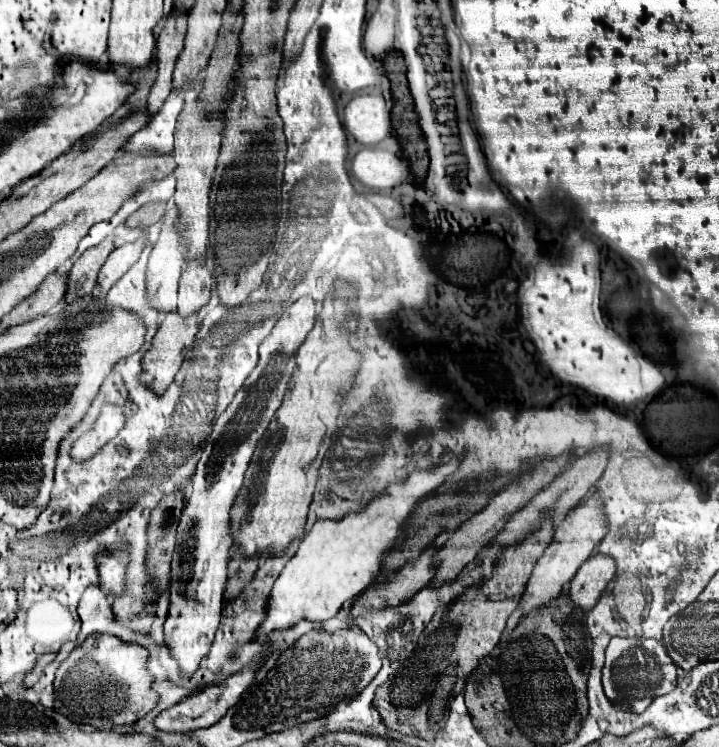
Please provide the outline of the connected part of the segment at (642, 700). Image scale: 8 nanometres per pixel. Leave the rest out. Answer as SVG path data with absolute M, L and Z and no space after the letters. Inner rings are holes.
M613 637L605 651L603 689L611 703L627 703L631 713L641 713L655 697L673 691L677 685L677 667L665 647L655 639ZM619 697L619 701L617 701Z

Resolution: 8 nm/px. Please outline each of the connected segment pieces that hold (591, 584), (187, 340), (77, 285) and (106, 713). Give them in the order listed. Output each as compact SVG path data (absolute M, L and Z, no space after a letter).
M595 553L591 555L575 573L569 587L569 599L573 603L581 603L583 611L589 611L615 577L615 561L611 555Z
M171 313L171 315L165 315L155 339L153 339L153 347L151 351L147 351L147 355L143 357L143 373L141 373L141 379L153 387L155 391L165 391L171 383L173 383L173 377L175 373L179 371L181 363L185 361L185 355L189 351L189 345L193 343L195 335L199 331L199 321L197 321L197 315L191 315L191 317L179 317L177 313Z
M107 237L103 243L99 243L99 247L91 247L87 249L73 265L71 273L69 273L69 289L67 289L67 305L77 301L79 297L85 297L89 293L93 293L95 285L97 285L97 273L103 267L103 263L107 261L109 253L115 249L115 241L111 237Z
M107 633L89 635L71 655L61 661L55 675L55 709L69 719L89 719L99 729L125 727L157 707L153 675L147 671L149 651L139 643L125 643Z

